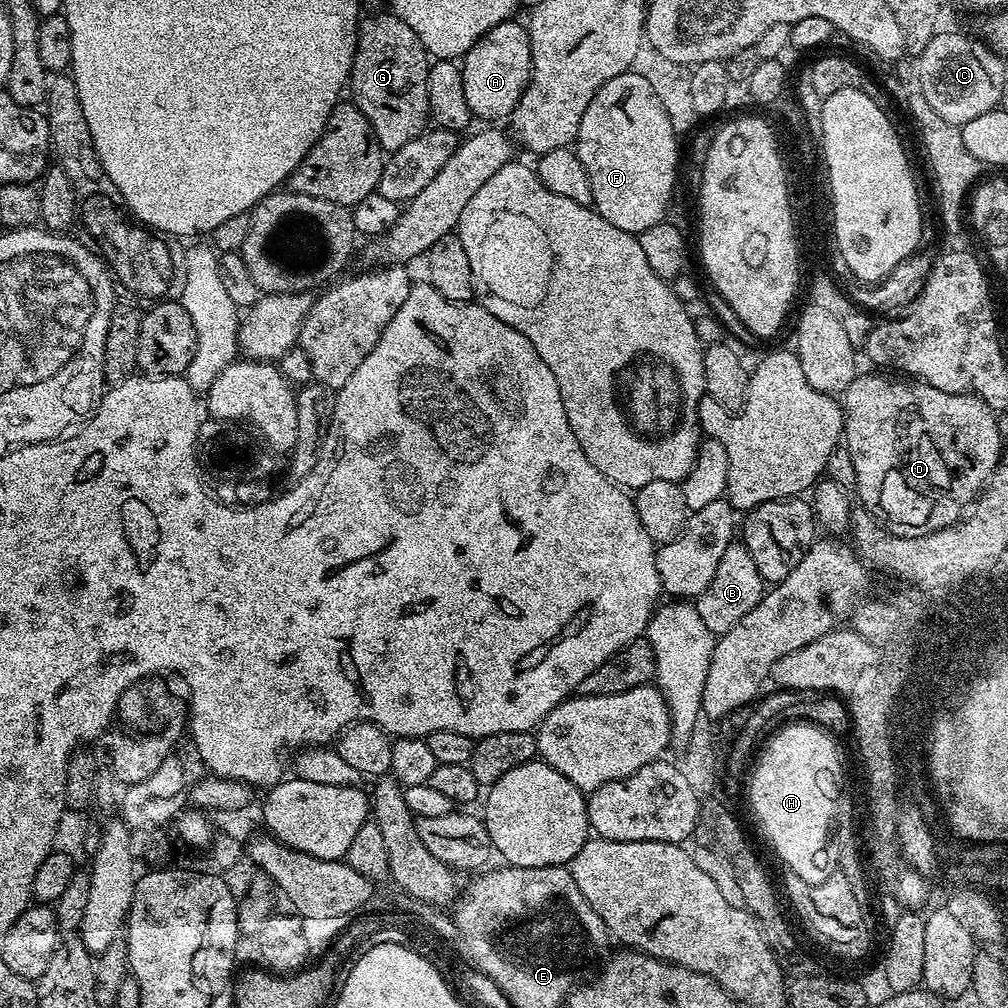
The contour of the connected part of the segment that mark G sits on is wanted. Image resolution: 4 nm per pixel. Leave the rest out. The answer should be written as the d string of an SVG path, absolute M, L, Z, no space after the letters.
M391 11L368 14L359 21L350 77L350 100L362 110L362 114L366 114L372 133L385 153L398 151L429 127L426 94L429 63L428 51L422 46L418 34Z

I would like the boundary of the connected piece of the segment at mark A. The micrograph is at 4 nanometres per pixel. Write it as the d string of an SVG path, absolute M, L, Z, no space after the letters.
M513 18L503 20L498 26L491 28L482 38L478 38L478 42L474 42L472 49L462 58L462 86L466 86L466 102L470 102L470 110L473 117L484 120L486 122L496 122L492 120L500 120L511 117L512 112L518 106L518 102L522 98L522 94L526 90L526 86L532 77L532 51L530 50L530 38L528 37L528 29L523 23L518 22L519 19Z

